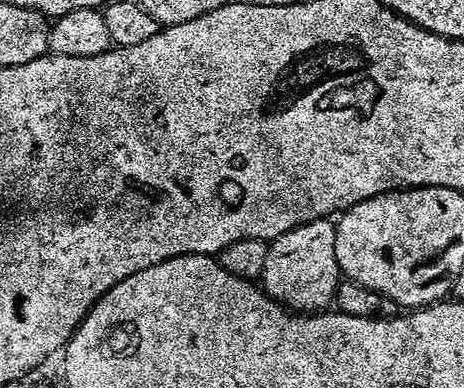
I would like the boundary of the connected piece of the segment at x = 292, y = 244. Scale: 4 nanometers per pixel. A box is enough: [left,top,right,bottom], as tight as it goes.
[260,218,339,312]

